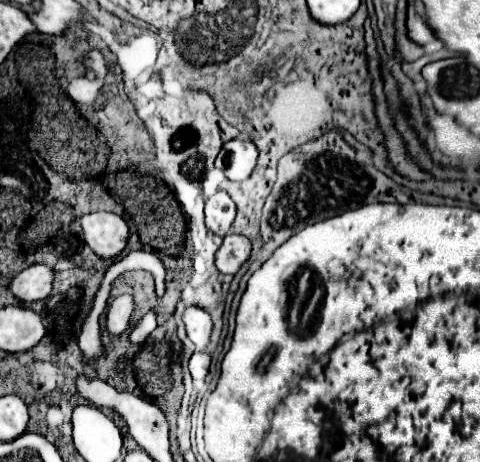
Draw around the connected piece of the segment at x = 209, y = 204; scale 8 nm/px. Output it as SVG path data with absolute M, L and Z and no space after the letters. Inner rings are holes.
M218 191L214 197L206 201L206 227L214 235L224 237L228 233L228 227L232 227L234 217L236 217L236 205L228 197L228 193Z

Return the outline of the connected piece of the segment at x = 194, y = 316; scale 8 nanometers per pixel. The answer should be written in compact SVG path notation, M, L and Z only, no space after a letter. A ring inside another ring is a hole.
M186 307L184 311L184 323L188 337L194 341L194 345L202 351L210 343L210 333L212 333L212 319L210 315L200 309L200 307Z

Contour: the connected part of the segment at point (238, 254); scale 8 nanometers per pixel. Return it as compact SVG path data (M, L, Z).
M230 233L224 237L222 247L216 251L216 267L224 275L236 275L242 263L250 257L250 239L244 235Z

